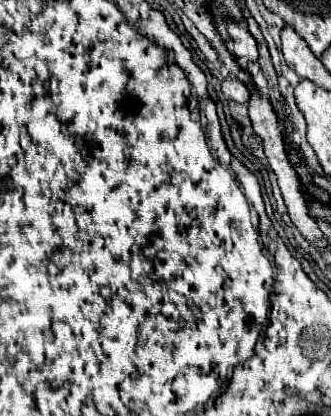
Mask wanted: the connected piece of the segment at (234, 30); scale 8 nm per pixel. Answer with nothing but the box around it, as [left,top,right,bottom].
[227,21,259,61]

